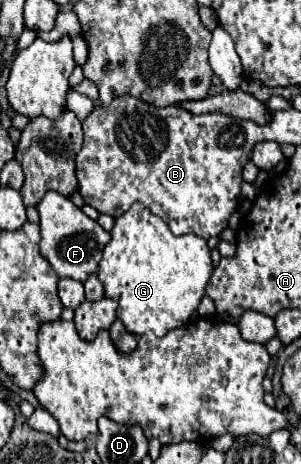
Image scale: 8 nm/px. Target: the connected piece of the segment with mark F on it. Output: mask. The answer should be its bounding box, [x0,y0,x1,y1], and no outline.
[36,190,110,282]

